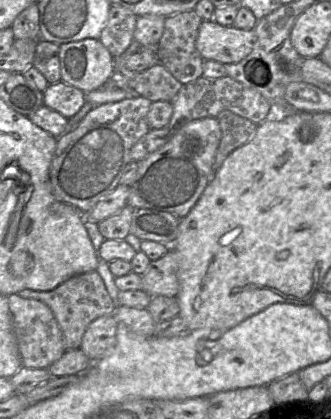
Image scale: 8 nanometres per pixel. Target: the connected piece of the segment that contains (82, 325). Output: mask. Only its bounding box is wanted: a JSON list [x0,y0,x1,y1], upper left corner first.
[17,271,117,350]

